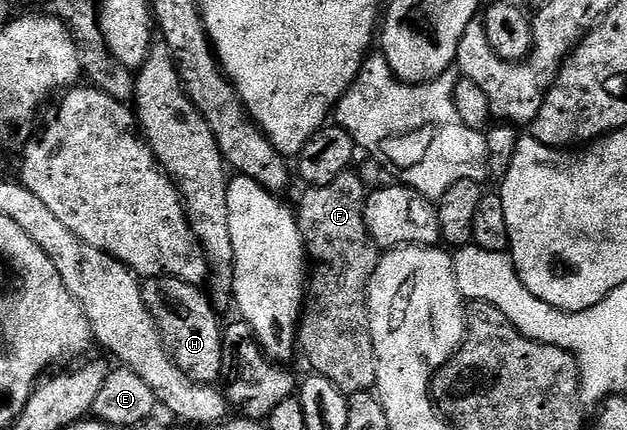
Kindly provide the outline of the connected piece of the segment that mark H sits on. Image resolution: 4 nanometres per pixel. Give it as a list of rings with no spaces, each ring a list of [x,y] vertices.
[[[151,277],[142,284],[141,294],[143,303],[147,303],[147,311],[151,311],[159,327],[169,358],[198,385],[213,385],[220,382],[223,377],[221,371],[223,367],[223,339],[221,338],[223,321],[217,318],[218,310],[207,296],[206,290],[174,277]]]

